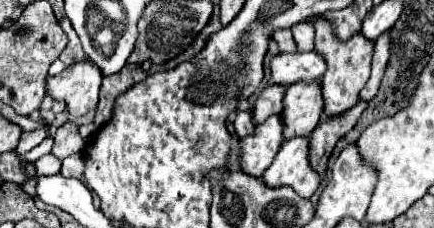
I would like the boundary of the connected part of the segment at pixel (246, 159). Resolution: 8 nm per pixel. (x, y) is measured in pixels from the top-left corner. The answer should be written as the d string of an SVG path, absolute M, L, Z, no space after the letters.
M278 113L268 117L262 125L256 125L256 131L240 141L242 171L260 177L274 161L282 143L282 115Z

